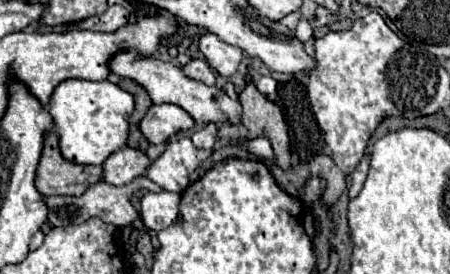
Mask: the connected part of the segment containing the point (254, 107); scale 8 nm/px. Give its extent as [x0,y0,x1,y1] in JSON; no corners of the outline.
[239,84,291,170]

